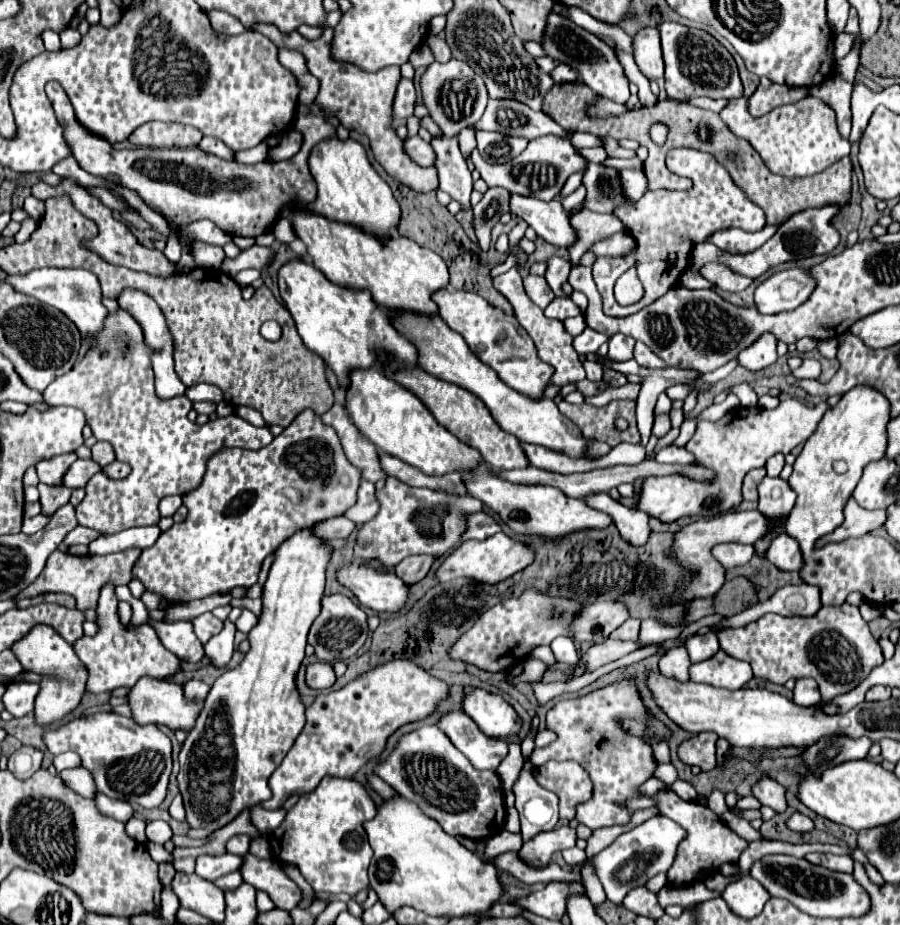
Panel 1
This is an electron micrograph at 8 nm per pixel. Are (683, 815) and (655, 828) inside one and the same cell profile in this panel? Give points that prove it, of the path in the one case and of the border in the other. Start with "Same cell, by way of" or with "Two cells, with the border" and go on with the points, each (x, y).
Two cells, with the border (660, 815), (674, 820), (679, 826), (684, 828), (684, 831), (687, 831), (687, 837), (679, 844), (677, 857), (667, 873)

